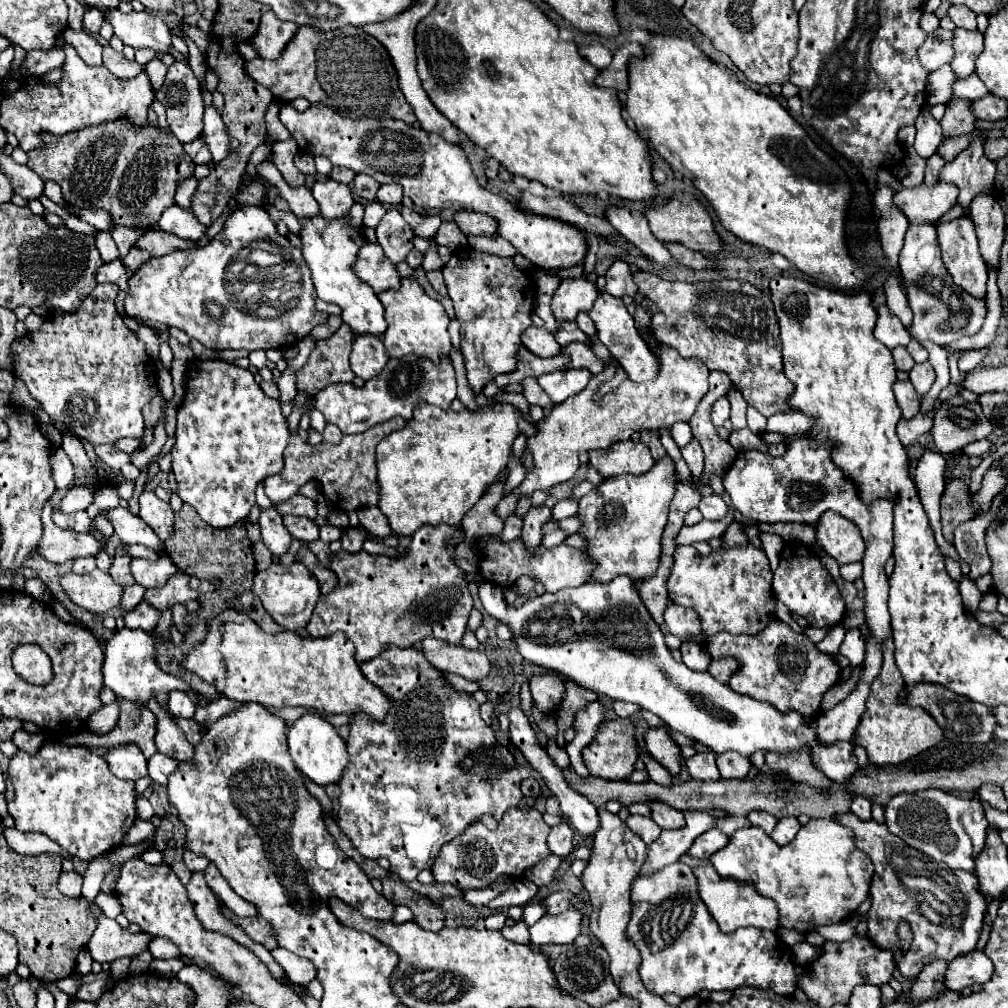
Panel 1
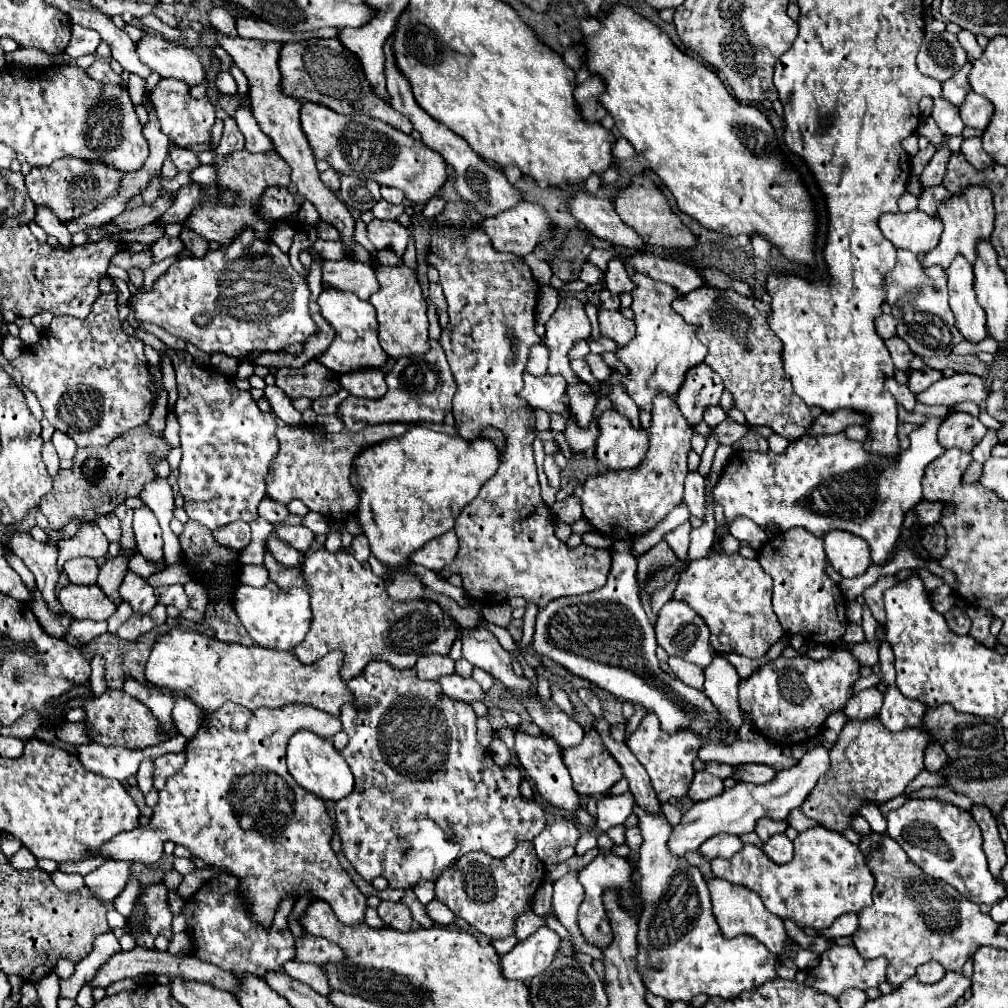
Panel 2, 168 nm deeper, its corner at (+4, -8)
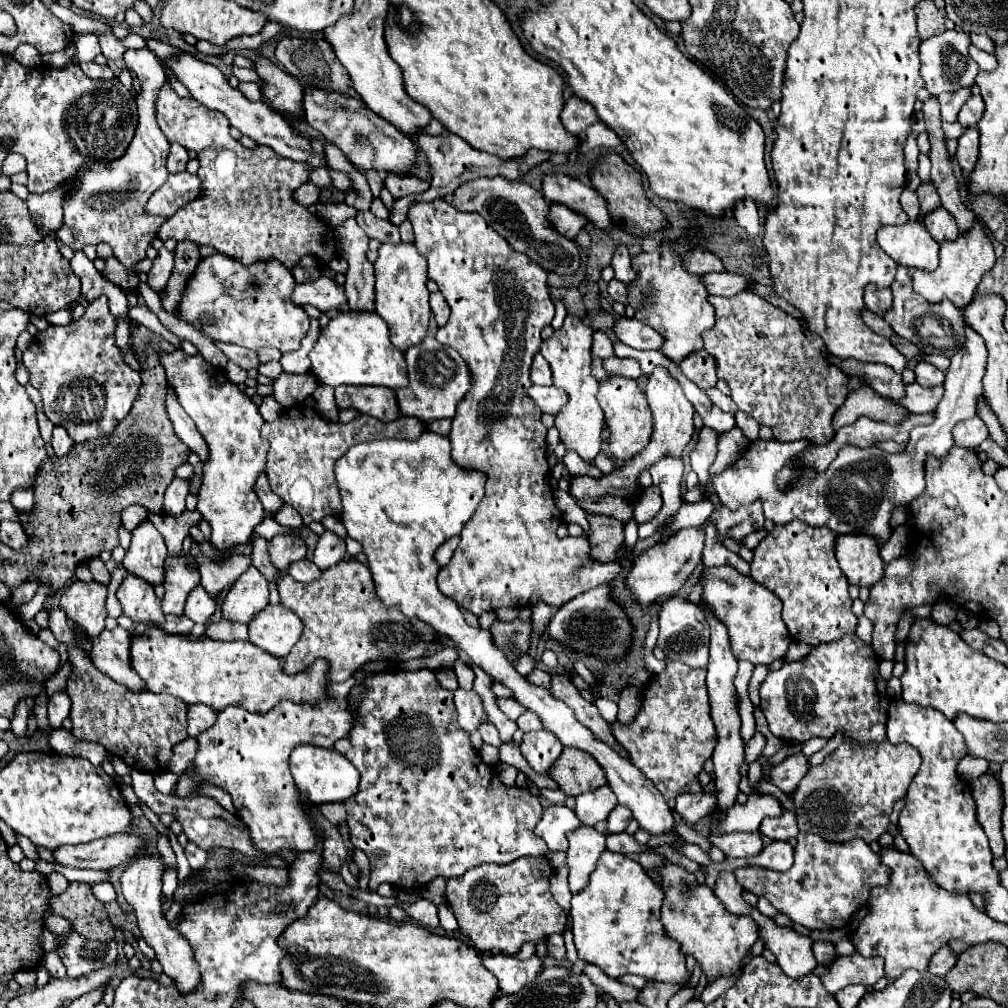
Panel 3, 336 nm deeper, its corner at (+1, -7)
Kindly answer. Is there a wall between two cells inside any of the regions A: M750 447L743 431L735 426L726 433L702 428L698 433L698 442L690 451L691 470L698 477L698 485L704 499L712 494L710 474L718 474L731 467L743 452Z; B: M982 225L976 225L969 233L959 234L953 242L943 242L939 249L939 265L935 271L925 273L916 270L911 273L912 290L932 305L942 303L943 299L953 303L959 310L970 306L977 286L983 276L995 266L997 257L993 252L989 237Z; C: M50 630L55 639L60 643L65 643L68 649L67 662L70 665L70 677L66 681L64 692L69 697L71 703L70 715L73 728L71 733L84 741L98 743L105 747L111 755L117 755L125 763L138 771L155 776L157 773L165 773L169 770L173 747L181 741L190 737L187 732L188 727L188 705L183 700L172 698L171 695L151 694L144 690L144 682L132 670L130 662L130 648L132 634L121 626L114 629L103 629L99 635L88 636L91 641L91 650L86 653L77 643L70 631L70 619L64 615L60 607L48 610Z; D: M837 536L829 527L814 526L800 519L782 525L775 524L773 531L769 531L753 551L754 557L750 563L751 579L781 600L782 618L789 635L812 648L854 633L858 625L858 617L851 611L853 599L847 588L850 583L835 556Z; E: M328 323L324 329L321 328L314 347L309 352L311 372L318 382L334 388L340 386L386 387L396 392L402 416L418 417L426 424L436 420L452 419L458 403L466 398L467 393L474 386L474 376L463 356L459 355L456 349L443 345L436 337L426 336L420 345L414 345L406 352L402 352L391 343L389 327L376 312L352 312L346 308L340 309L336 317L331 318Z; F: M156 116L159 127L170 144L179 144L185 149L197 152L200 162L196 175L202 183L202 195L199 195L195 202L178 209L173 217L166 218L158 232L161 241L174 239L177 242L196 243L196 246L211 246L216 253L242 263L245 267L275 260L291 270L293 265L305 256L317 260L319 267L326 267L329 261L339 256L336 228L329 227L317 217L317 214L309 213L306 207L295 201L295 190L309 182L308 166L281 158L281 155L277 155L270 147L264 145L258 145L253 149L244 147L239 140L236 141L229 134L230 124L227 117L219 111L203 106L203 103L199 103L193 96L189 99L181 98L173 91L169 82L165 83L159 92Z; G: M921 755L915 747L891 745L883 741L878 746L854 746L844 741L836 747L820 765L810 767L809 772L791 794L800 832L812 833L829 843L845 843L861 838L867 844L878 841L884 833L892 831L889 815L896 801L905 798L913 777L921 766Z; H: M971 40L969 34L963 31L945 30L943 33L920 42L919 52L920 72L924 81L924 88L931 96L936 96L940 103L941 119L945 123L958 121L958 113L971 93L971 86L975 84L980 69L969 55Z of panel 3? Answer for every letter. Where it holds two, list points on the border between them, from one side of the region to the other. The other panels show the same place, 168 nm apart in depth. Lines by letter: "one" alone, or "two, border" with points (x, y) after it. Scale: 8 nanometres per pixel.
A: two, border (719, 434), (716, 438), (715, 458), (708, 468), (710, 473)
B: one
C: two, border (88, 653), (92, 664), (98, 670), (133, 690), (143, 690)
D: one
E: two, border (404, 352), (408, 384), (395, 391)
F: one
G: one
H: two, border (969, 88), (962, 87), (956, 90), (943, 91), (936, 96)

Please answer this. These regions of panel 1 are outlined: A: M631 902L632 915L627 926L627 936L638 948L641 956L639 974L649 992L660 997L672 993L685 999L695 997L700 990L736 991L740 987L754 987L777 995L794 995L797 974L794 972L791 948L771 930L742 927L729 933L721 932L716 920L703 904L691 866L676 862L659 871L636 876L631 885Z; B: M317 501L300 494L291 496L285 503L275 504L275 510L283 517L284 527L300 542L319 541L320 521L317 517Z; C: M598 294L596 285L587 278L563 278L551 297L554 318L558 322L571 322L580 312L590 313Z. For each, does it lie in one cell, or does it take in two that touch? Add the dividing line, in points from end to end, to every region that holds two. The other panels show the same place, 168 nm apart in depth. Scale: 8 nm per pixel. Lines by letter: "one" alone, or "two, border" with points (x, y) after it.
A: one
B: two, border (283, 517), (287, 514), (295, 514), (317, 519)
C: one

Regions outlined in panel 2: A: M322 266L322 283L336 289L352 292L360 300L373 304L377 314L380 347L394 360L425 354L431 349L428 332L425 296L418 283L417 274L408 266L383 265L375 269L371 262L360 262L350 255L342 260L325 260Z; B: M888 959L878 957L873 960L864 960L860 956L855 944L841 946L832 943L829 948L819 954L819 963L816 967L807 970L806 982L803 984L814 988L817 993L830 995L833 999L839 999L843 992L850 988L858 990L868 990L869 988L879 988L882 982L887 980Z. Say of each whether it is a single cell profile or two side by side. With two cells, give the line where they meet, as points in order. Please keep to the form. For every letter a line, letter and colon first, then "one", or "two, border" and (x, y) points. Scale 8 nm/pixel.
A: two, border (376, 269), (375, 274), (379, 288), (369, 300)
B: one

